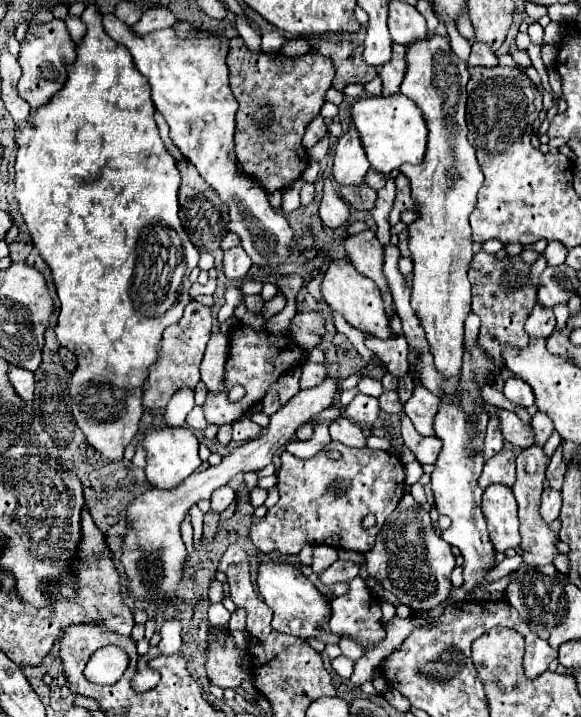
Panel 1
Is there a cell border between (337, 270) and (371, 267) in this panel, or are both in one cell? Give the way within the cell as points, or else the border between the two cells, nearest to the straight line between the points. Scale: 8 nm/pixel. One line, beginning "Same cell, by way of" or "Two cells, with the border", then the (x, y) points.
Two cells, with the border (347, 259), (352, 262), (352, 265), (362, 275), (369, 277), (379, 287), (389, 322)

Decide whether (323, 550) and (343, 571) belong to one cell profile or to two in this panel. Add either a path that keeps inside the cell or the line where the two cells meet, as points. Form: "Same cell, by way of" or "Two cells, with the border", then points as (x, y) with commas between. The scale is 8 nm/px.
Two cells, with the border (318, 578), (328, 567), (330, 567), (330, 565), (333, 565), (339, 559)

